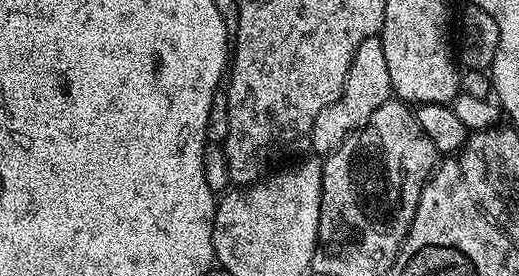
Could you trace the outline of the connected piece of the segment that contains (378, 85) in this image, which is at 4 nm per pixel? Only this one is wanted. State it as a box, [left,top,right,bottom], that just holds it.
[308,36,392,155]

